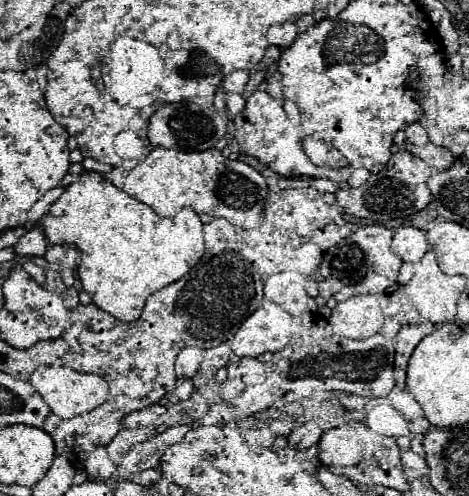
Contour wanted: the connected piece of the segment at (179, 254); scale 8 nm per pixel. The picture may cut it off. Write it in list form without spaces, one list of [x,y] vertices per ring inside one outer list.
[[[82,172],[64,190],[62,198],[54,202],[44,216],[44,238],[52,246],[74,246],[80,252],[80,282],[90,294],[92,302],[122,322],[134,322],[144,308],[144,300],[162,286],[182,278],[204,254],[202,224],[190,208],[182,208],[172,218],[160,218],[150,206],[130,198],[124,190],[96,172]]]

